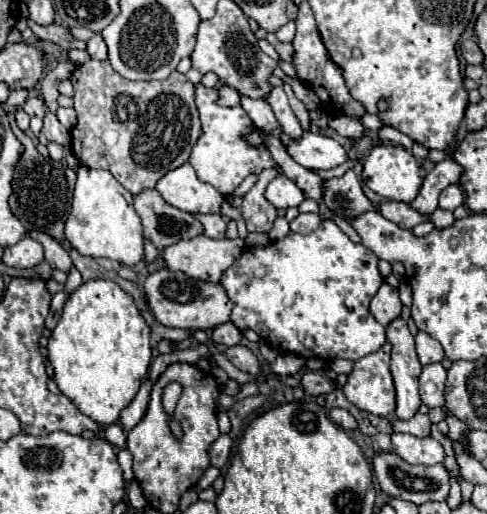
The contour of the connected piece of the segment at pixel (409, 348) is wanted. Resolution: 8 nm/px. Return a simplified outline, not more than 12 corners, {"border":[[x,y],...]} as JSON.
{"border":[[403,318],[387,326],[397,420],[421,406],[421,362]]}

